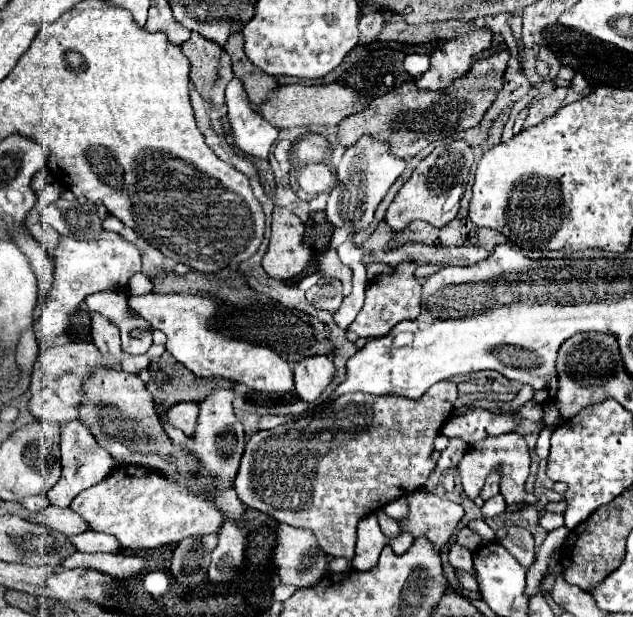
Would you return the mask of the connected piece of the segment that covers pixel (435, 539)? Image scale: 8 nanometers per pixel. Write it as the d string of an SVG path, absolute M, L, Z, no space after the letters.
M412 493L408 499L408 515L400 519L402 533L412 533L412 537L426 537L438 553L450 547L450 537L454 535L464 509L458 503L440 499L434 493Z

